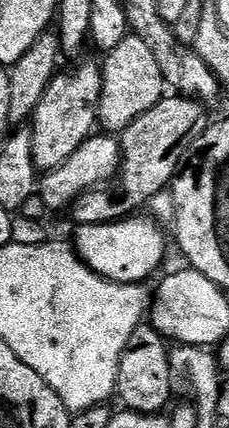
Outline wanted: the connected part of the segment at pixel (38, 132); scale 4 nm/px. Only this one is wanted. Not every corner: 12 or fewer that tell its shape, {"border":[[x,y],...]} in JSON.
{"border":[[101,67],[60,70],[29,115],[46,173],[91,138]]}

